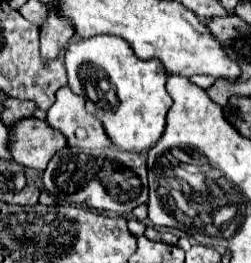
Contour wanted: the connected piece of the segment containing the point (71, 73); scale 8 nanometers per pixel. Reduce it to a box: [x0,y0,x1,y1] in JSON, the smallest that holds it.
[64,37,172,151]

